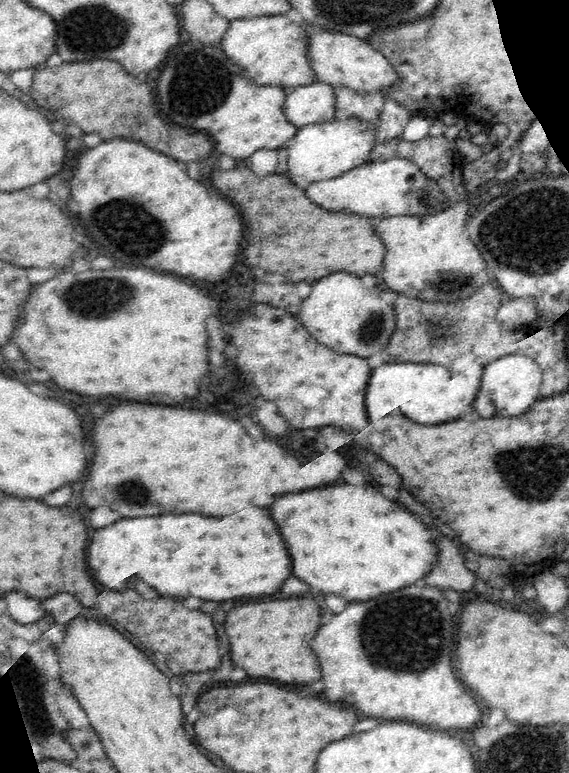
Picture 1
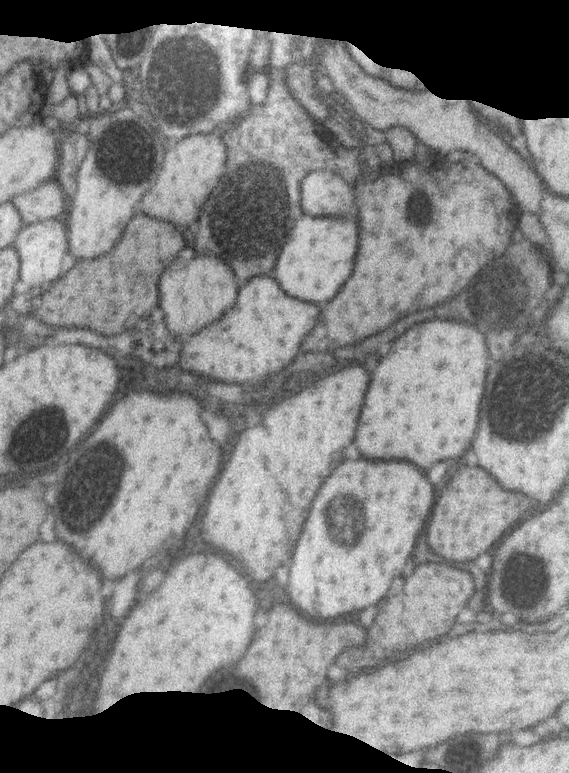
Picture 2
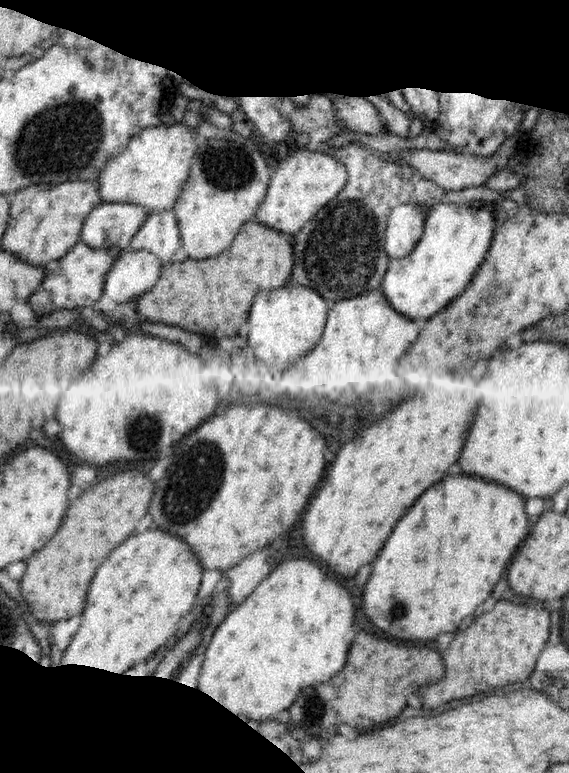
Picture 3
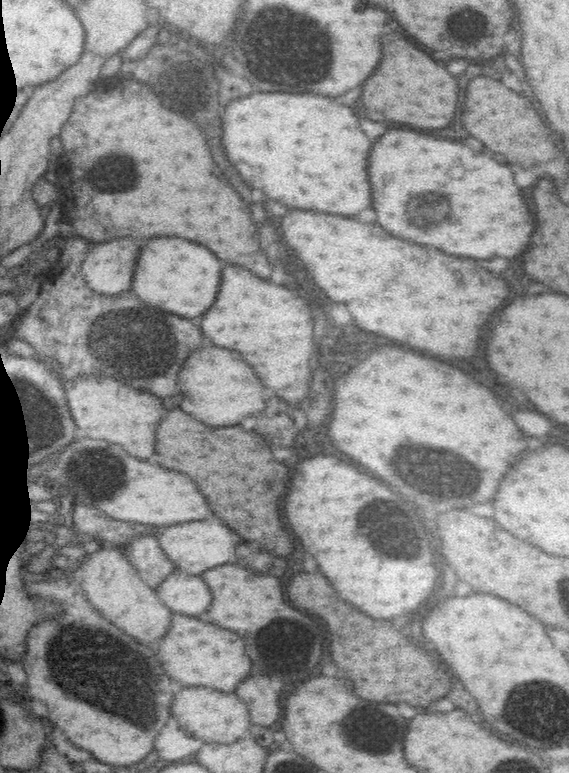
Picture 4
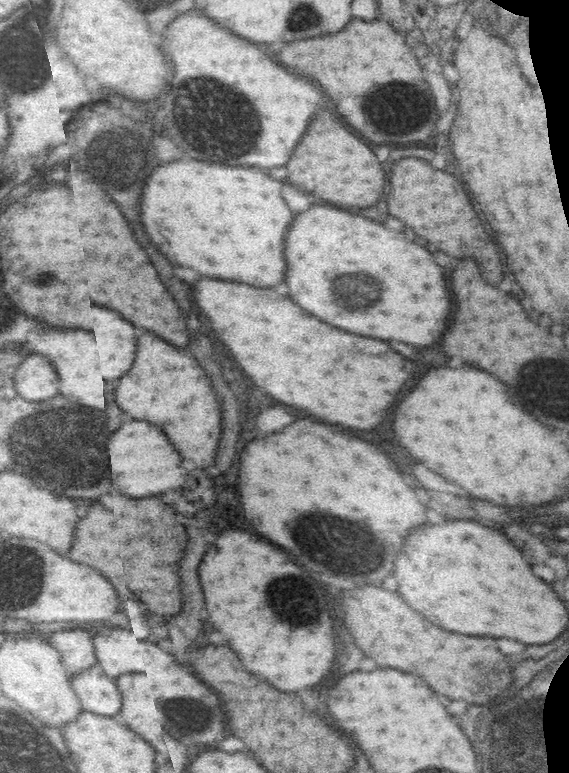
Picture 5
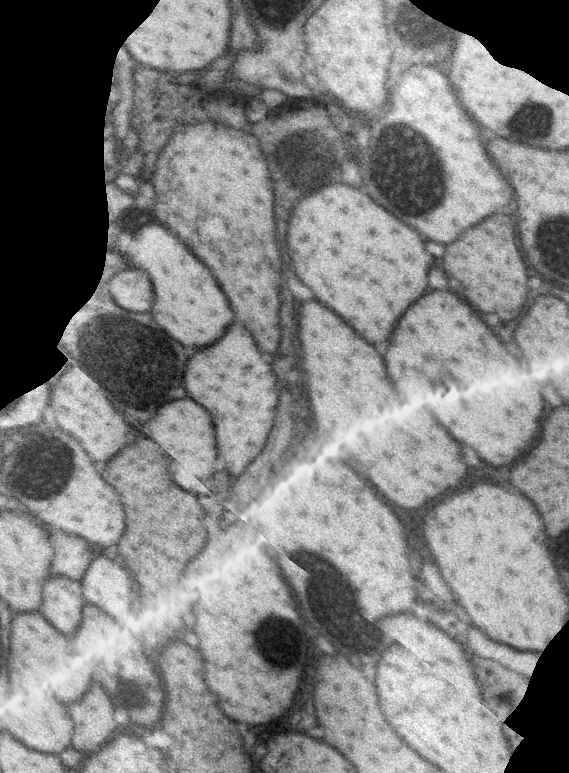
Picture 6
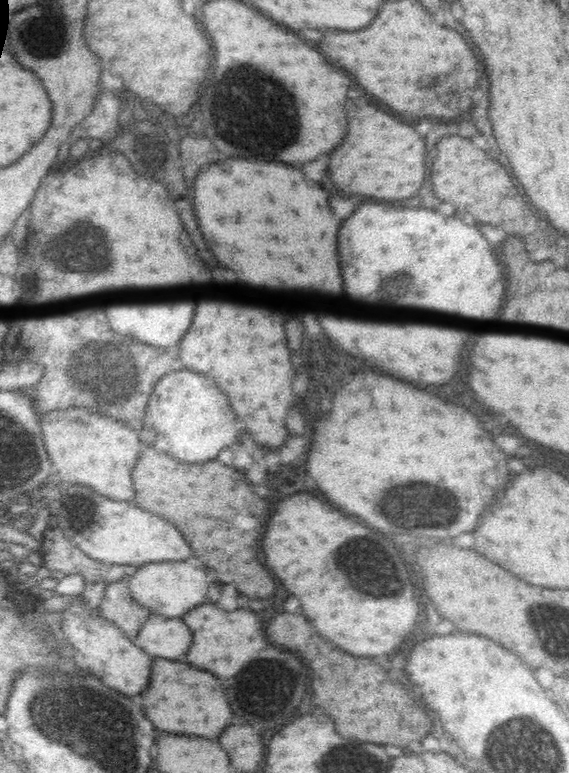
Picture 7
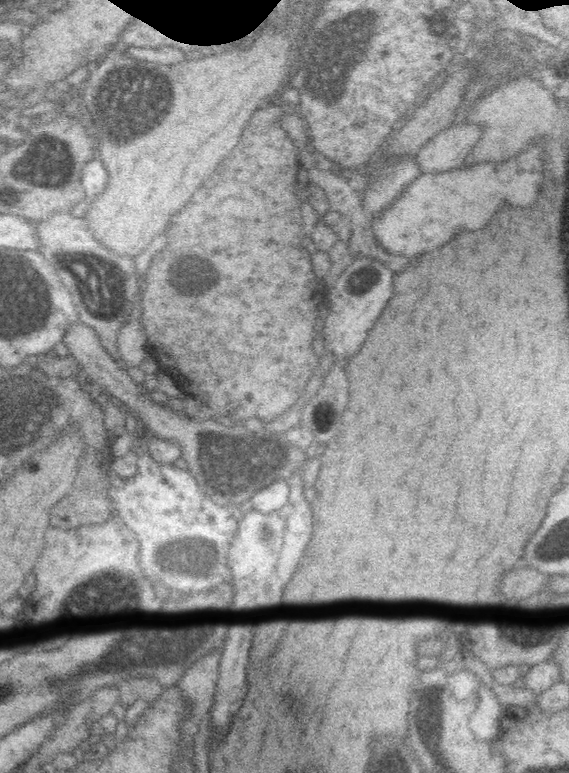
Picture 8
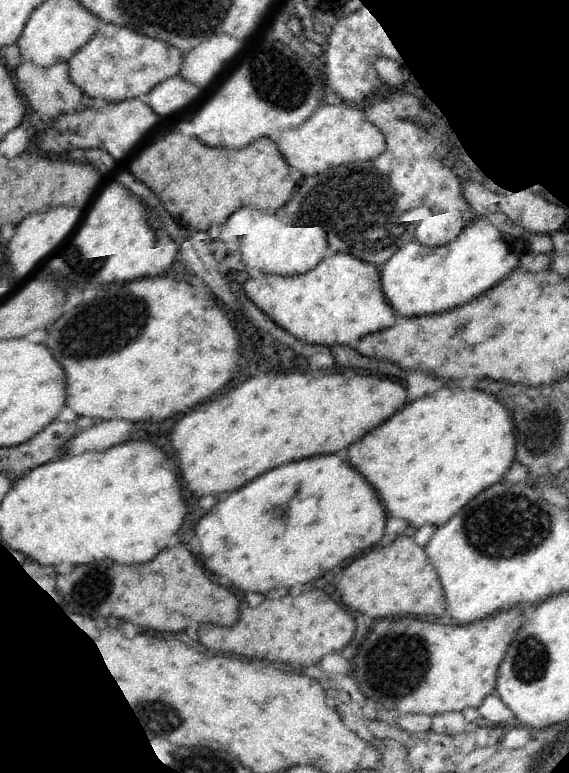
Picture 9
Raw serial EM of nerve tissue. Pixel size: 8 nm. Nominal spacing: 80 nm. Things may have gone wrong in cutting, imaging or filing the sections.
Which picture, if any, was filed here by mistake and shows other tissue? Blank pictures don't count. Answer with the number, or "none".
8

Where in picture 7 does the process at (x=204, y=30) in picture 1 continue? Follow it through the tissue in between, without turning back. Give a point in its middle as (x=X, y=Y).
(x=246, y=750)

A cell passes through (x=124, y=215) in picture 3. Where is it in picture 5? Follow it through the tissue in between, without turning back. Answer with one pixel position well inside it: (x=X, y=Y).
(x=98, y=693)

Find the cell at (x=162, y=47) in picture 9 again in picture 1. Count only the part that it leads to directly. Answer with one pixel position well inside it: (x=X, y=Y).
(x=271, y=50)

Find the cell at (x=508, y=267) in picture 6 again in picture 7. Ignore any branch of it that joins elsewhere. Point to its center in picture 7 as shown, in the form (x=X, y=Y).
(x=380, y=158)

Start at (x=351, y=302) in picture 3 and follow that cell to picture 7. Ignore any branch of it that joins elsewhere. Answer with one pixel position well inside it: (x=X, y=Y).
(x=244, y=345)

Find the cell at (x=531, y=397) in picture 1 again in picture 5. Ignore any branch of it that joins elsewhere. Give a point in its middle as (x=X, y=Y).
(x=36, y=381)

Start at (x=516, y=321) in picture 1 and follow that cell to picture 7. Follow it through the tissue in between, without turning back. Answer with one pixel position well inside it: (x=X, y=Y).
(x=9, y=378)

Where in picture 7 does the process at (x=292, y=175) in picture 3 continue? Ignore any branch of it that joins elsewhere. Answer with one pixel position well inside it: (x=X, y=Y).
(x=86, y=449)

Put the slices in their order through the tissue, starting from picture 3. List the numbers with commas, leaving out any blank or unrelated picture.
3, 9, 6, 5, 2, 4, 7, 1

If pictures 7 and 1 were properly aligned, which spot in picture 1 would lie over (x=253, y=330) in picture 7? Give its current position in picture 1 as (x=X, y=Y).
(x=309, y=403)

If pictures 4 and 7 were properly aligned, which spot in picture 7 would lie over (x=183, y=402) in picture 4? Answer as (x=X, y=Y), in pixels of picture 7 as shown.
(x=155, y=436)

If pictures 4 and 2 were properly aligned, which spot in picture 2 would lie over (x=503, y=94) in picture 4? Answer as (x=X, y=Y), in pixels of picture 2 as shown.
(x=451, y=610)

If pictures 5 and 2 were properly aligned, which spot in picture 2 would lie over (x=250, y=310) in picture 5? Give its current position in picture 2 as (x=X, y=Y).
(x=337, y=412)

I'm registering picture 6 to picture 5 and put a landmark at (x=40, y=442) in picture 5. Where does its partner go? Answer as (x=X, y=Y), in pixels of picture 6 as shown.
(x=110, y=344)

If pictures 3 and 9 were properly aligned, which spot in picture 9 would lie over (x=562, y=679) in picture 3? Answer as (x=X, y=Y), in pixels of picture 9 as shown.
(x=338, y=687)

